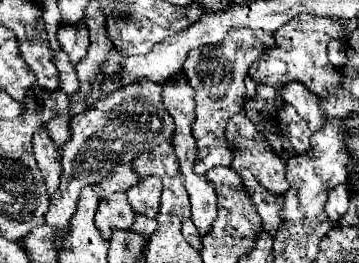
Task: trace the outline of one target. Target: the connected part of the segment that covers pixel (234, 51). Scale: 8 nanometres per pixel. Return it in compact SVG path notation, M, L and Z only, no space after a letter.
M233 30L225 36L225 40L213 48L193 48L189 52L183 72L187 74L189 86L195 90L195 120L193 120L193 136L197 140L197 164L195 172L205 174L209 168L217 164L231 166L233 152L225 140L225 124L233 114L239 114L243 108L245 96L245 76L249 66L261 56L263 48L273 46L271 32L255 32L255 30Z

